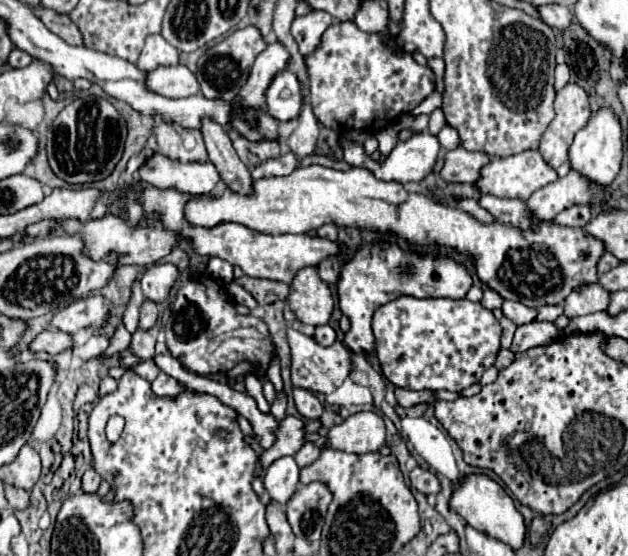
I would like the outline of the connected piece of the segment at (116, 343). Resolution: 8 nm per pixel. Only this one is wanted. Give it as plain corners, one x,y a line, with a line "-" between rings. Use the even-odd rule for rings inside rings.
120,322
118,324
118,328
116,328
116,332
114,332
114,336
110,338
110,346
108,346
108,350
110,350
110,354
114,354
114,352
118,352
118,350
124,350
128,344
130,344
130,332
126,330
126,326

